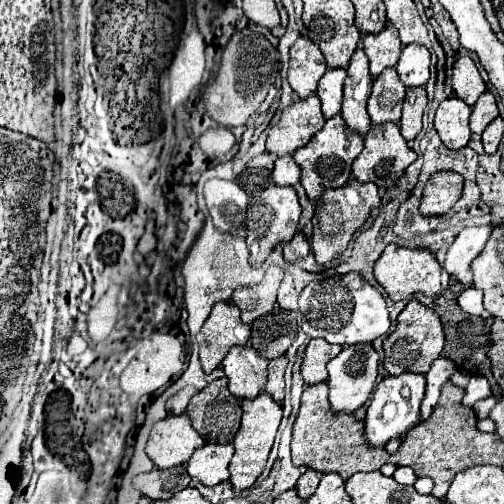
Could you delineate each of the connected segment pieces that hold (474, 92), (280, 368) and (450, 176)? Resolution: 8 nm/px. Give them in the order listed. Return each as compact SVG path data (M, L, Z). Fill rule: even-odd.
M460 57L454 63L452 71L452 87L456 95L468 103L470 107L476 103L476 99L486 91L486 83L478 73L476 63L470 57Z
M282 355L278 359L272 359L268 365L268 383L266 393L276 401L282 403L284 399L284 369L288 365L288 359Z
M450 171L434 173L424 187L420 213L424 217L448 213L450 207L460 199L462 185L464 185L464 179L458 173L450 173Z

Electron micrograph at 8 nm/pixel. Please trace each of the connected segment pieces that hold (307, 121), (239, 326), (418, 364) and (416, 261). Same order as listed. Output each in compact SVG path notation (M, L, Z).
M318 95L300 99L282 111L280 123L268 131L266 149L274 157L294 155L296 149L304 147L322 127L326 119L320 109Z
M216 303L202 331L196 335L200 345L200 361L206 373L218 369L230 347L246 345L250 339L250 325L242 323L240 311L232 303Z
M412 299L398 315L396 329L384 339L384 369L390 375L400 375L406 371L412 373L428 373L434 359L438 359L444 347L444 331L442 323L432 307L426 307Z
M388 245L380 259L374 265L374 277L384 287L388 297L392 301L402 301L410 295L422 293L422 295L438 295L442 291L440 287L440 263L436 257L426 249L406 249L400 245Z

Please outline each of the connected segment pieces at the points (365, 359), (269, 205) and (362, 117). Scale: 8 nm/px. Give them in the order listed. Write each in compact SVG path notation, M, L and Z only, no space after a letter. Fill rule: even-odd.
M360 343L360 345L350 345L344 347L330 363L328 363L328 387L330 387L330 407L332 413L354 413L358 407L362 407L372 389L374 381L378 375L378 353L370 343Z
M276 183L268 185L262 193L250 197L248 203L248 217L246 217L246 243L250 249L250 265L260 267L266 257L272 253L272 249L278 243L290 241L298 229L298 217L302 213L302 207L298 203L298 195L292 187L278 187Z
M356 49L354 59L350 61L350 67L348 67L348 77L344 81L342 117L346 125L362 137L366 137L366 133L372 127L370 115L366 111L370 87L372 87L372 75L368 71L368 59L362 49Z

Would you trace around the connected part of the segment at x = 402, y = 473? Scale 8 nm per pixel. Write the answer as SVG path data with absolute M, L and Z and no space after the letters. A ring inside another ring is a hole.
M398 467L396 473L394 473L394 479L402 485L414 485L416 481L416 473L412 467Z

